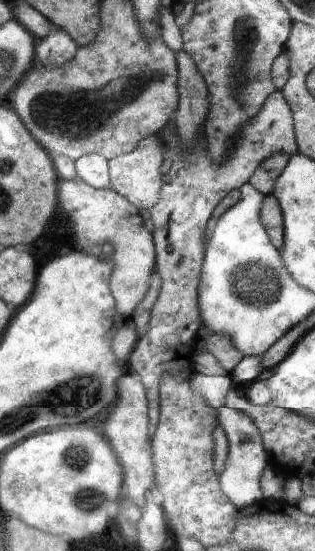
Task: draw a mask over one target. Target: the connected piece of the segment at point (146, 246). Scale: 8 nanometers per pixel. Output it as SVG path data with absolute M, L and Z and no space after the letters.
M79 175L73 180L61 180L57 183L57 202L61 210L75 222L75 248L83 251L98 251L103 244L111 244L111 263L113 272L109 288L115 299L117 314L127 319L143 301L149 286L151 275L156 268L155 244L151 232L143 224L139 211L129 204L123 196L113 189L93 188L83 182Z

